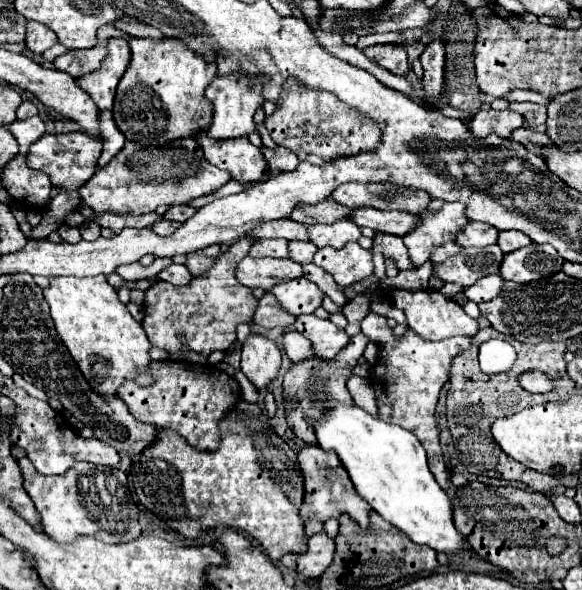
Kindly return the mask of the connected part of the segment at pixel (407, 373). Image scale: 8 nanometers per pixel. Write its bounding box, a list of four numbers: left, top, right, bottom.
[362,313,472,489]

